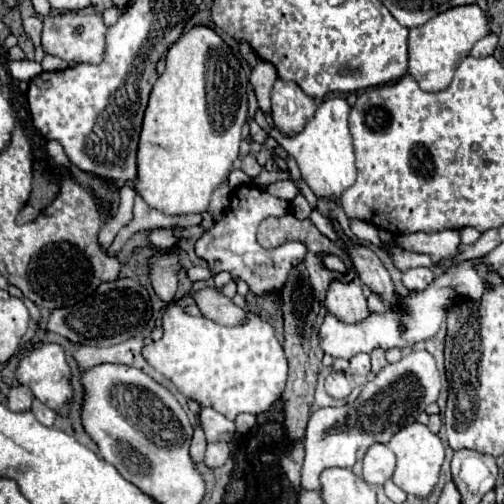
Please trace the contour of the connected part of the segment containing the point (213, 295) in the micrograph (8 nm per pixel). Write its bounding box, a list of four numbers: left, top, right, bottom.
[194,289,246,325]

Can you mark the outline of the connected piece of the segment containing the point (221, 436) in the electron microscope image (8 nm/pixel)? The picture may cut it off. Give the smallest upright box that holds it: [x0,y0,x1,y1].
[200,407,236,441]

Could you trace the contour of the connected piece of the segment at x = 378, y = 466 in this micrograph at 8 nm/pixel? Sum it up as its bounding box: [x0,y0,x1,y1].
[364,443,396,487]

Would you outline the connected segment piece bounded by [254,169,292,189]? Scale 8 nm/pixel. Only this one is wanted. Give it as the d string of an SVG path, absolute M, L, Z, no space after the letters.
M264 169L254 179L254 182L258 187L265 189L271 183L273 183L277 180L284 180L284 179L292 179L291 175L288 171L284 171L281 169L279 169L277 171L267 171Z

